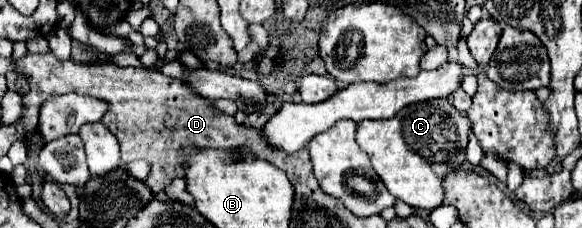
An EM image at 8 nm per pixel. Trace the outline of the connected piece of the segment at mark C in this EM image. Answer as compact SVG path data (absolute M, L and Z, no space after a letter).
M433 99L409 105L385 121L361 121L355 141L369 155L389 193L415 209L431 211L443 201L441 179L445 173L465 163L469 129L467 115L459 113L447 99Z

